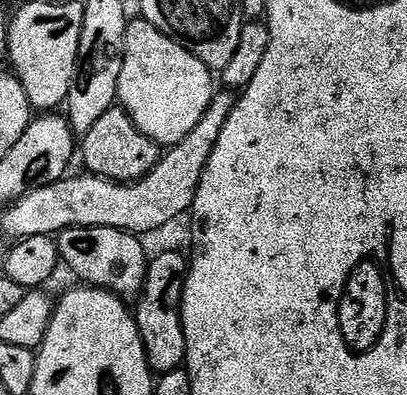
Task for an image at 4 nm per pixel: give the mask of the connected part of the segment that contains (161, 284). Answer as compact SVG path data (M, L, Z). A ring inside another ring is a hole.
M159 252L150 257L145 274L143 290L137 297L133 315L135 324L141 334L141 342L145 346L147 361L152 373L172 372L187 359L187 343L183 320L179 316L179 306L183 302L183 287L187 281L189 260L179 252Z

